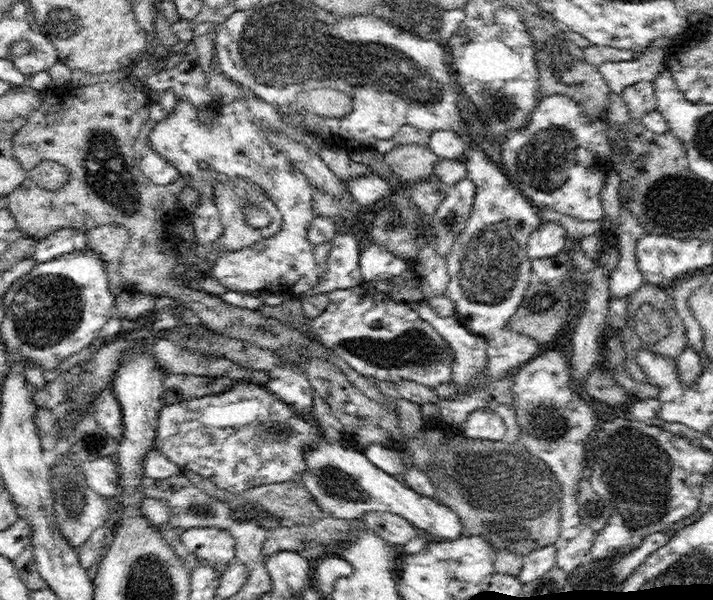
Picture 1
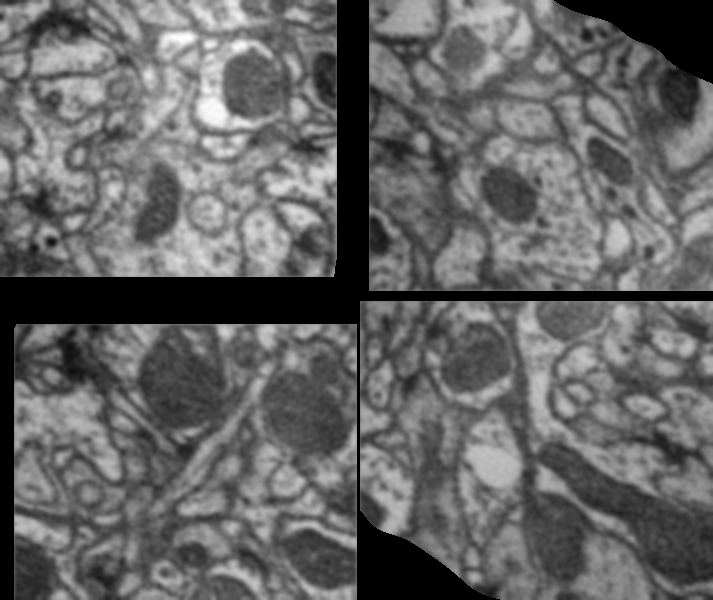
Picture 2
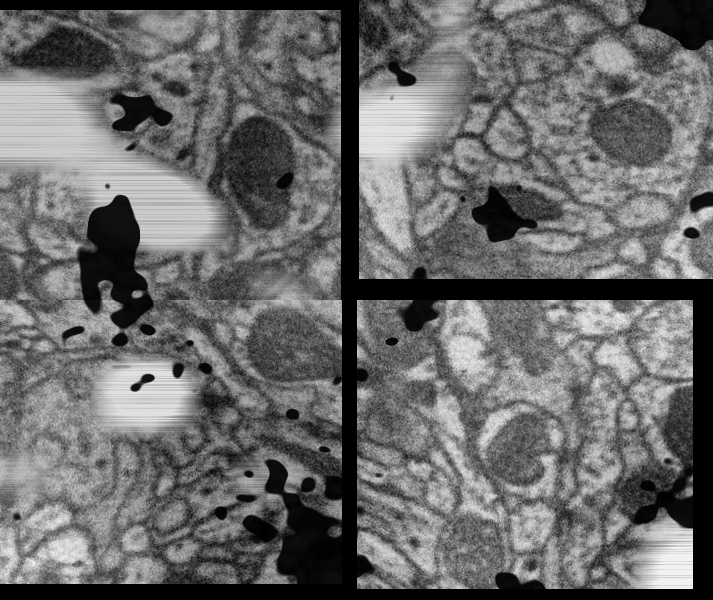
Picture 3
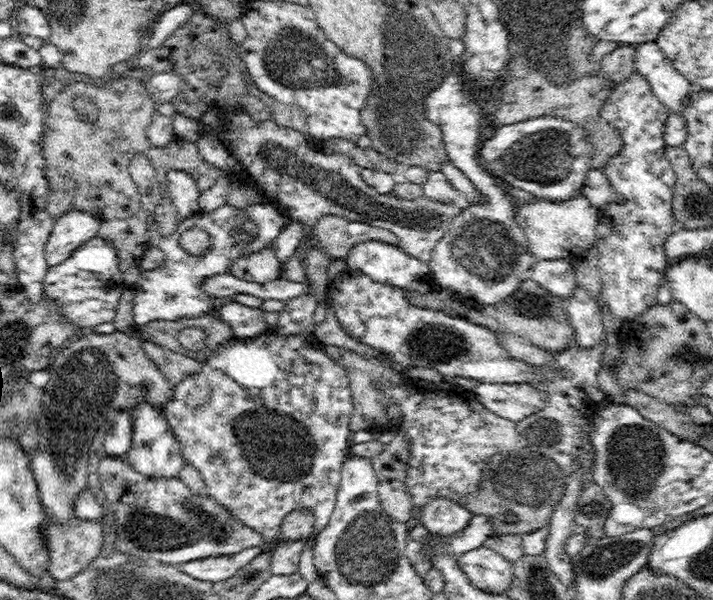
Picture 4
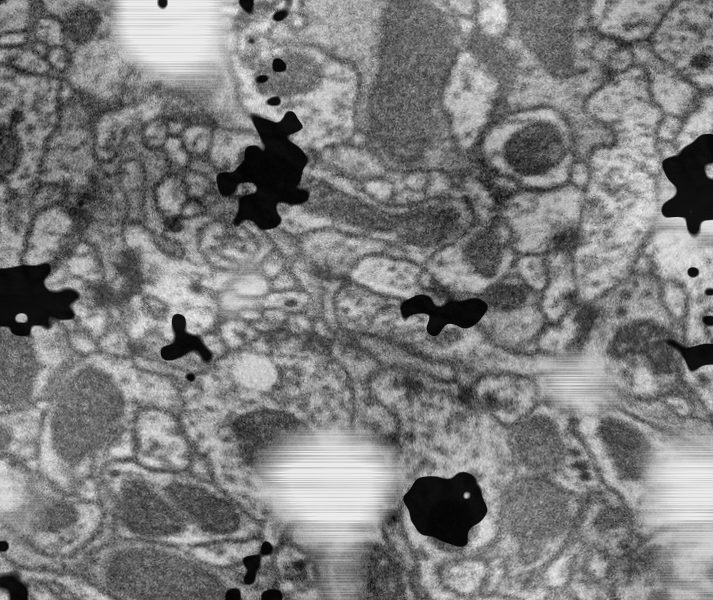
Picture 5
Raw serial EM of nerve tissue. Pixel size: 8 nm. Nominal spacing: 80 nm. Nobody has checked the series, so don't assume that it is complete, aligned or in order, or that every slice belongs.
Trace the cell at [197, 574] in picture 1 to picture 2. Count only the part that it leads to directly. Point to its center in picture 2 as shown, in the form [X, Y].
[639, 54]

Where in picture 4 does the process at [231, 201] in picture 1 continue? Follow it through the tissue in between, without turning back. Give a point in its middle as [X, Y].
[175, 292]

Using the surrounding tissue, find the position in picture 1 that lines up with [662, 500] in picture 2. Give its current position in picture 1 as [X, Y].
[320, 81]

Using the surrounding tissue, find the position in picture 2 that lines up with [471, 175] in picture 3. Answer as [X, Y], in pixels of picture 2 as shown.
[654, 222]

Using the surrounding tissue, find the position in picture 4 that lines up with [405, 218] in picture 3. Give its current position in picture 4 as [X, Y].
[50, 561]

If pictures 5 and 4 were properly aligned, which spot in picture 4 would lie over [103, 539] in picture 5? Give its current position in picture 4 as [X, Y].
[94, 559]

